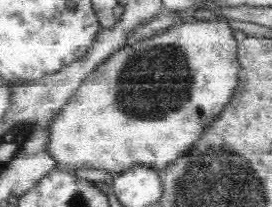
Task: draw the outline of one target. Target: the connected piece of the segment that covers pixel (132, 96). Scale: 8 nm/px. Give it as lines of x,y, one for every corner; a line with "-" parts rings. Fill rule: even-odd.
198,20
170,27
112,53
82,81
75,95
50,123
49,151
57,167
71,171
105,170
113,174
137,166
161,170
187,155
191,145
202,137
205,127
223,111
235,93
240,72
237,47
229,21

